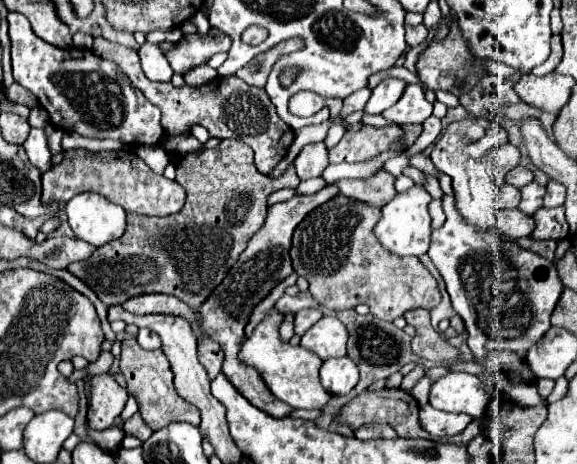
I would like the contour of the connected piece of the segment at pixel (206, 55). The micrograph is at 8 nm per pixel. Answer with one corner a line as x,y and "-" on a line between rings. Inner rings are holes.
210,28
206,36
200,36
198,32
184,34
172,50
164,52
164,56
176,74
186,74
194,66
206,64
214,54
228,52
230,42
232,40
224,32

